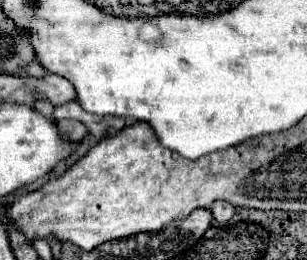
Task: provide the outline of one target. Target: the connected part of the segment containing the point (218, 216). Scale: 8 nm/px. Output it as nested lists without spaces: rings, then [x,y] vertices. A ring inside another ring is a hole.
[[[220,200],[220,202],[214,202],[214,204],[212,204],[210,212],[212,212],[212,216],[214,216],[216,222],[224,224],[224,222],[228,222],[228,220],[232,218],[232,214],[234,214],[234,206],[232,206],[232,204],[226,204],[226,202]]]

